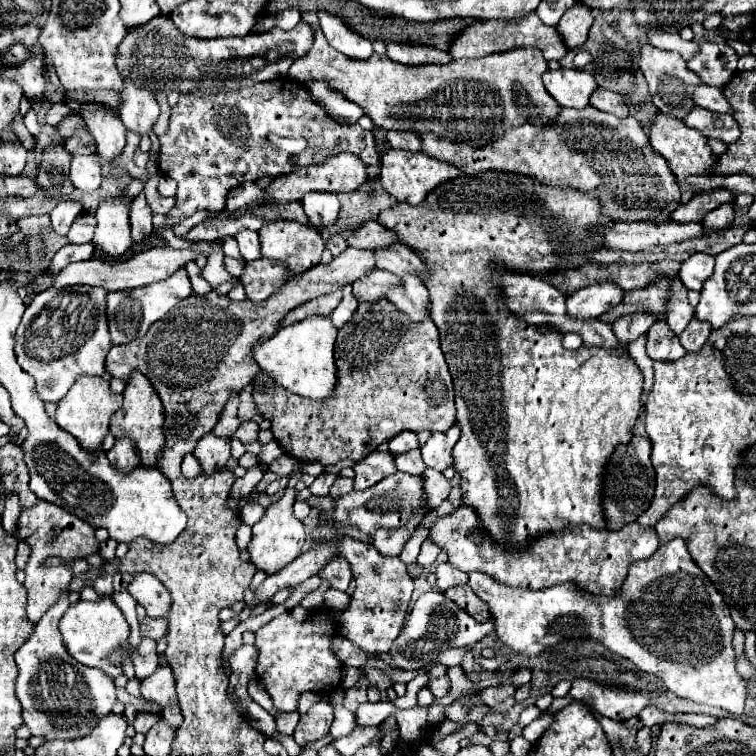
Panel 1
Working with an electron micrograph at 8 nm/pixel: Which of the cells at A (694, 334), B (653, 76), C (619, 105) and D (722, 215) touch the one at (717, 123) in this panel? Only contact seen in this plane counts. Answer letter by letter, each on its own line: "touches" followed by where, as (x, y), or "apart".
A: apart
B: touches (688, 112)
C: apart
D: apart

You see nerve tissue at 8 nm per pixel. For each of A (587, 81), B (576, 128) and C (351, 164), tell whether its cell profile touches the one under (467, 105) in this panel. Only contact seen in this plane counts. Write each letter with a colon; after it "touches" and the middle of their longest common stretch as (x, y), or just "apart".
A: touches (548, 91)
B: touches (495, 137)
C: apart

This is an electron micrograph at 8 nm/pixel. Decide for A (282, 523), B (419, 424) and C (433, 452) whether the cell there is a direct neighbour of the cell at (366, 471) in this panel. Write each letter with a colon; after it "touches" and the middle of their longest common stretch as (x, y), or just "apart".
A: apart
B: touches (366, 456)
C: apart

